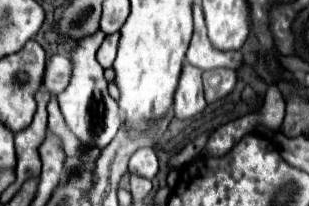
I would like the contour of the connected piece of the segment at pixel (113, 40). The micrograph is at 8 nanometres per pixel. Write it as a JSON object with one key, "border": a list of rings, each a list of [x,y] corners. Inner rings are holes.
{"border":[[[111,34],[111,36],[105,36],[99,52],[97,52],[97,60],[103,68],[111,68],[113,60],[115,60],[115,54],[117,54],[117,40],[119,40],[119,34]]]}

